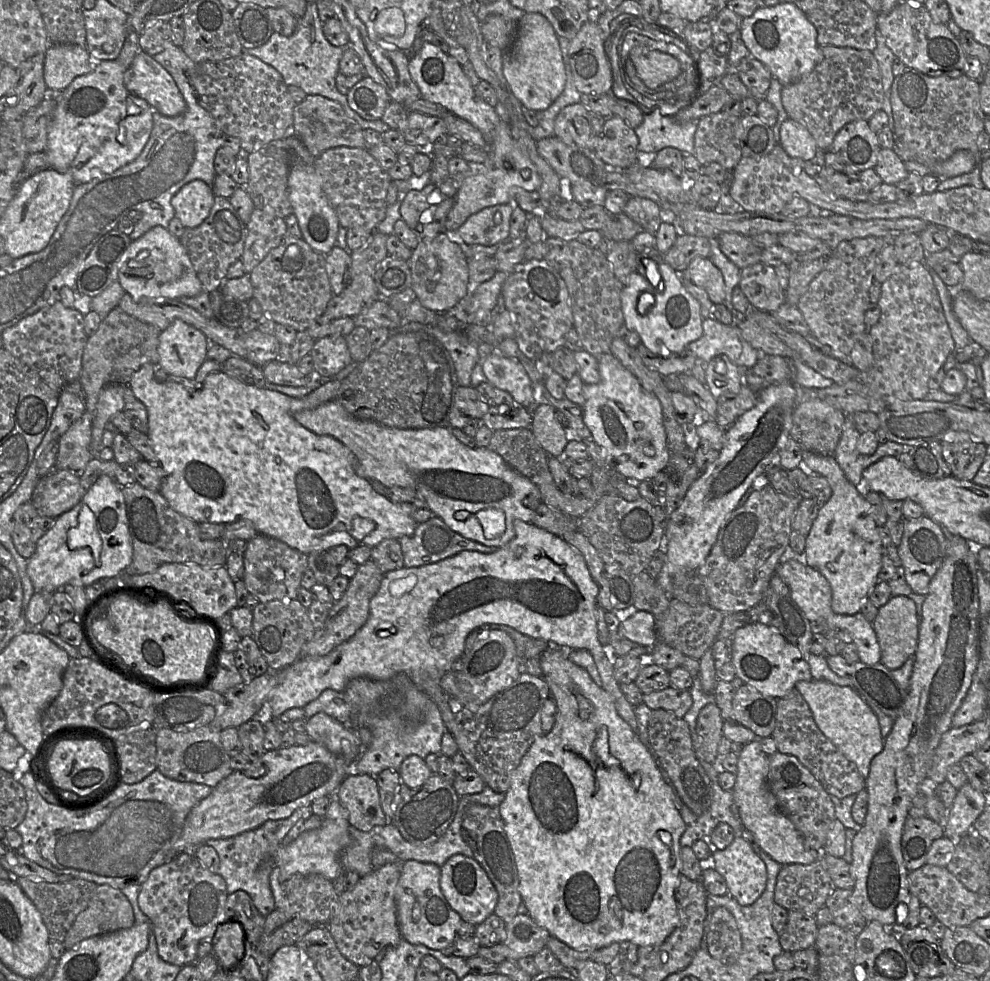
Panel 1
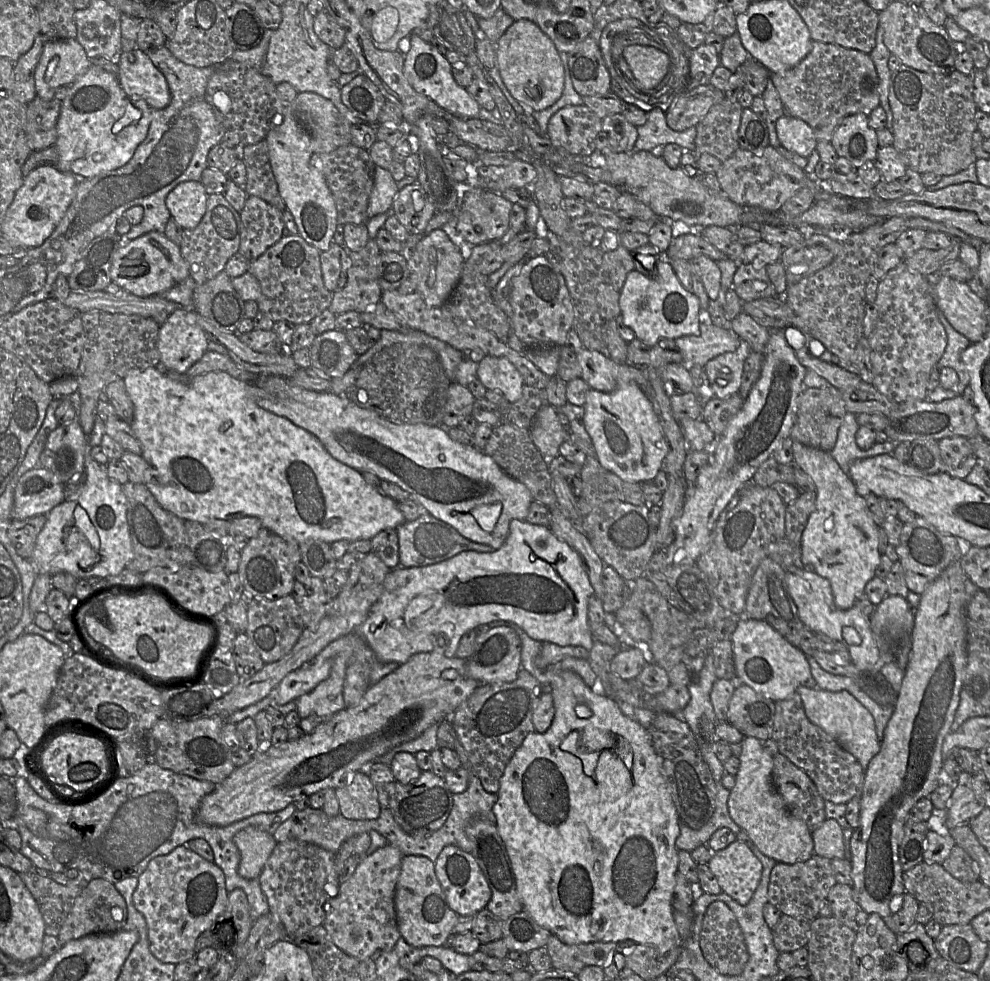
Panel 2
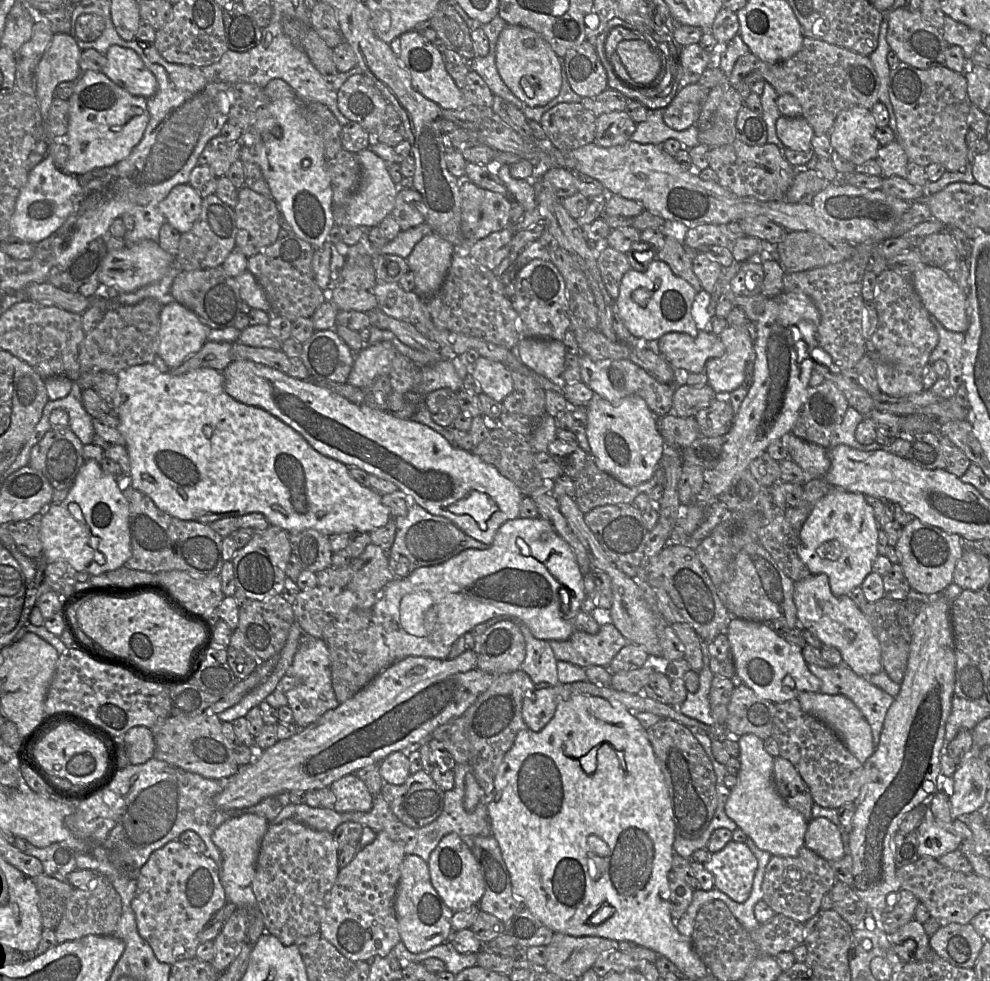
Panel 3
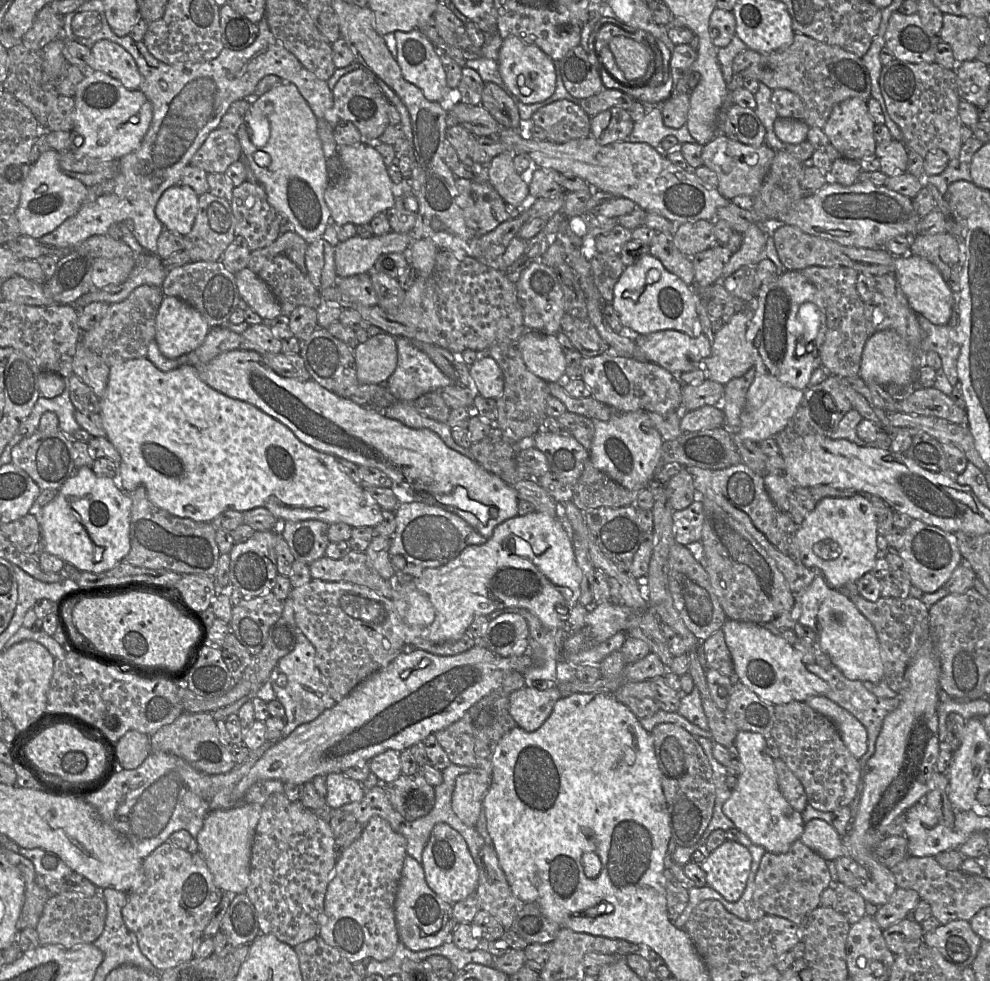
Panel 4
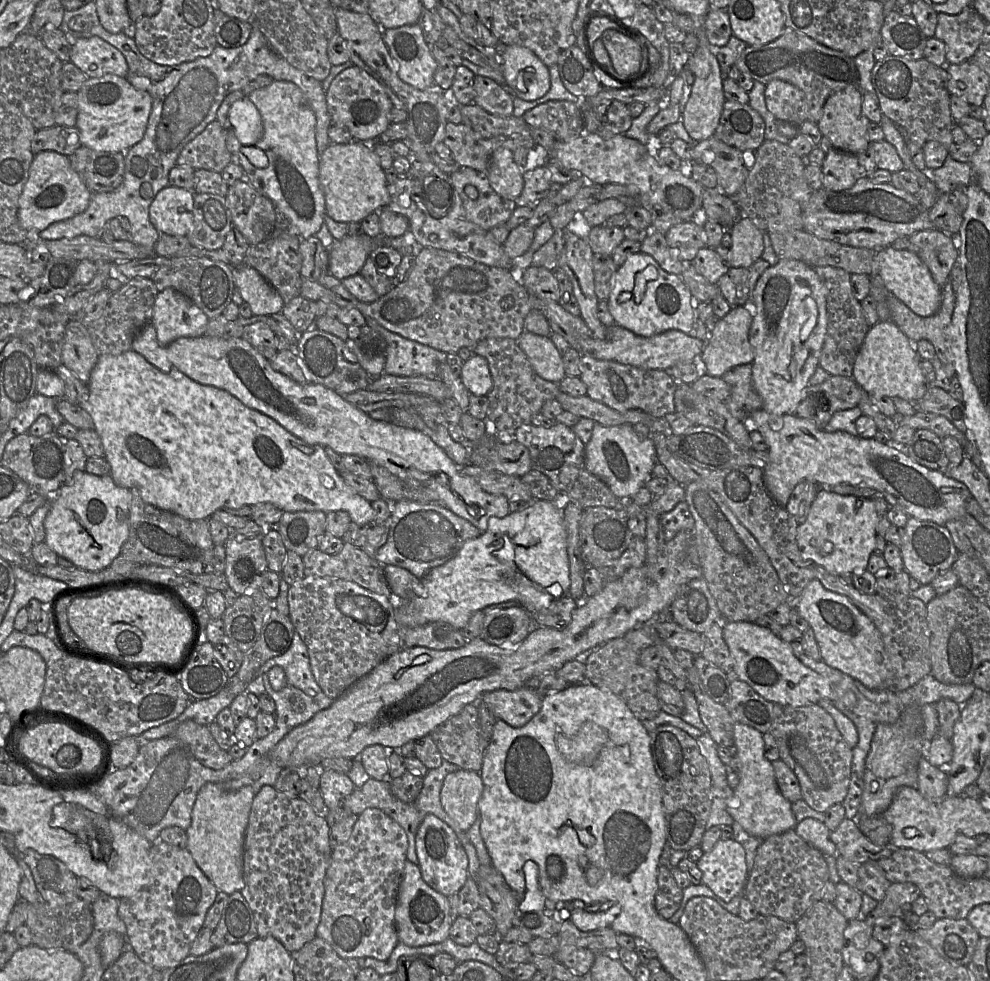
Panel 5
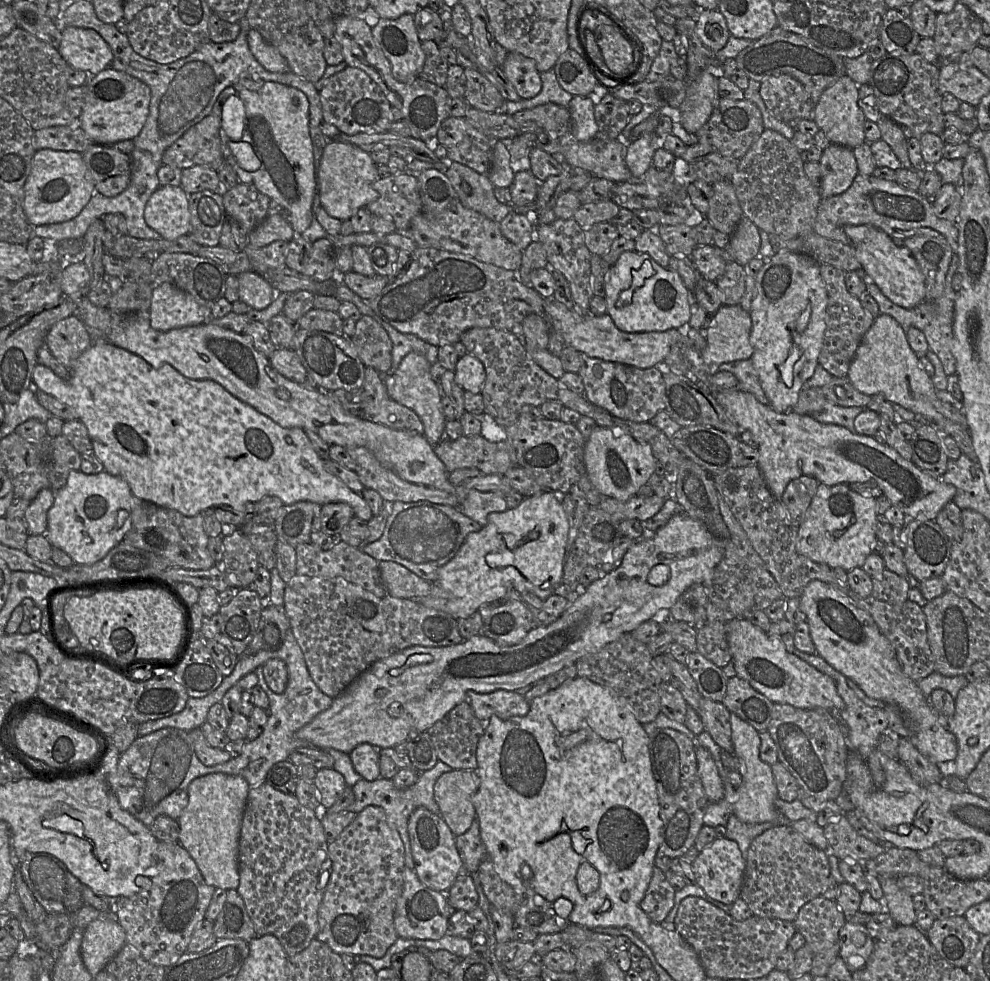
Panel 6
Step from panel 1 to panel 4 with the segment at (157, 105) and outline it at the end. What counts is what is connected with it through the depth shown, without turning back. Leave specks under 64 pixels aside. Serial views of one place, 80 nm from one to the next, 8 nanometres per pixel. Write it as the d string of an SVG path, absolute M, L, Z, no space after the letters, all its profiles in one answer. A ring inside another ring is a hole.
M100 40L91 48L89 71L101 71L117 79L129 90L139 90L141 75L132 55L120 45Z

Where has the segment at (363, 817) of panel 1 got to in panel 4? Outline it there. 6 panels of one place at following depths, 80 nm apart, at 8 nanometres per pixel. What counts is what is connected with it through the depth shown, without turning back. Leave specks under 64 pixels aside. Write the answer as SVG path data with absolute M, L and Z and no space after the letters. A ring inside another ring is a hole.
M330 773L325 776L327 794L326 803L331 809L362 800L365 789L363 785L343 773Z

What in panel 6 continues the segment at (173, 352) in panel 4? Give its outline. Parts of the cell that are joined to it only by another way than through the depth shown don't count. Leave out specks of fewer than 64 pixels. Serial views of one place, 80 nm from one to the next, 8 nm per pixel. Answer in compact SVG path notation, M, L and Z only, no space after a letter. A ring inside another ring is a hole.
M169 282L153 289L149 314L152 328L158 331L201 325L209 317L190 294Z

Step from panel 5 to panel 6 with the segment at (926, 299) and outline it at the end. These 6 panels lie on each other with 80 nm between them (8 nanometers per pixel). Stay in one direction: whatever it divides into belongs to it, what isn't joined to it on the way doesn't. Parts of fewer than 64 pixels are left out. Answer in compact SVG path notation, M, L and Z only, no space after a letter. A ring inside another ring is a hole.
M846 225L844 232L855 250L863 274L869 277L890 301L907 309L924 301L925 279L907 247L896 246L888 234L871 225Z

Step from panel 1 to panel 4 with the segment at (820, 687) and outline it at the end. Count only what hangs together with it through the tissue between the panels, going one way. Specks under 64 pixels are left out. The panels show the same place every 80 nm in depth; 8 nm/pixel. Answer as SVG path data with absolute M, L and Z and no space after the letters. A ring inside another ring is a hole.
M812 696L805 703L834 723L844 744L857 760L867 752L867 730L850 712L826 696Z

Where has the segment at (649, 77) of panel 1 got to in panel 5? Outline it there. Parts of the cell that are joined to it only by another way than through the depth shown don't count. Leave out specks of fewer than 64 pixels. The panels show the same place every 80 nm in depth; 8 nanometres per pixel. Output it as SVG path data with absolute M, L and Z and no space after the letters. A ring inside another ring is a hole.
M609 29L602 34L601 40L619 79L635 78L643 73L644 70L640 70L642 62L641 44L636 39Z

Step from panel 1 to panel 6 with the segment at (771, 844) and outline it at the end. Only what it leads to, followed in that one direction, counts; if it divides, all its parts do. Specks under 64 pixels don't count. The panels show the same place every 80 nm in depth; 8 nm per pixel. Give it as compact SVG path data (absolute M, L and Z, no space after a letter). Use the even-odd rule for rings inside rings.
M730 714L733 750L738 759L737 771L742 776L742 784L737 789L738 800L732 806L732 813L742 822L760 824L764 822L789 821L775 806L779 798L771 765L760 759L761 740L759 732L736 714Z

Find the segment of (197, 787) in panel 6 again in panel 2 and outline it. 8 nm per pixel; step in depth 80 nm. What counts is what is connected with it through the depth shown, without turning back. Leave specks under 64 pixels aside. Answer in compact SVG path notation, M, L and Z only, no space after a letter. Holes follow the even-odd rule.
M249 826L239 831L233 841L240 853L238 874L245 879L258 878L276 845L272 834Z

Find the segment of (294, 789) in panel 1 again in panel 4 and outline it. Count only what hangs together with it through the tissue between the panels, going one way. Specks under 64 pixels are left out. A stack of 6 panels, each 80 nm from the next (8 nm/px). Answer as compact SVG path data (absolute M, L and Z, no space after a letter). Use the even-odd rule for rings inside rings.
M478 644L452 656L436 655L421 649L406 649L387 666L359 683L332 708L326 709L313 721L301 724L272 745L235 786L233 800L243 801L249 788L260 781L280 780L283 783L304 785L315 776L342 773L357 763L368 763L371 758L387 750L400 752L409 749L460 719L480 699L500 687L508 674L523 674L532 663L528 652L521 656L502 657Z

